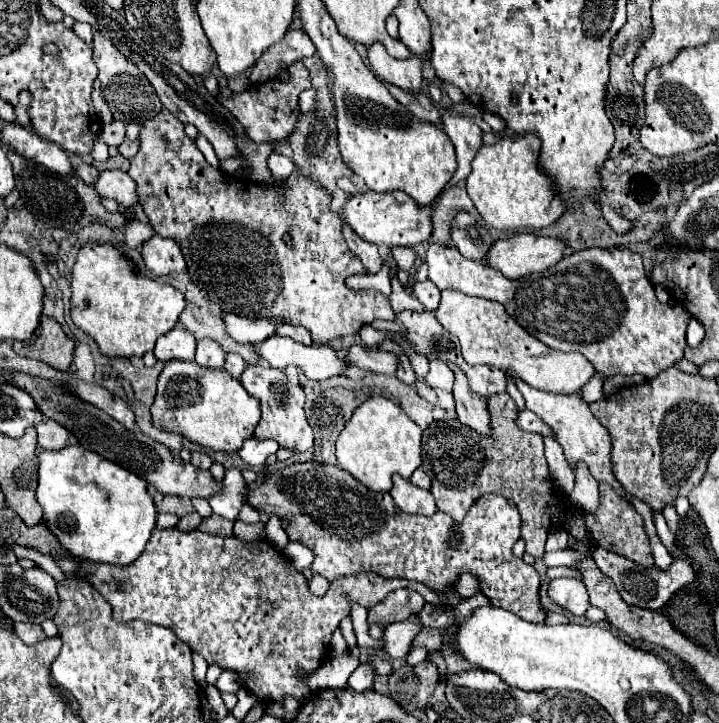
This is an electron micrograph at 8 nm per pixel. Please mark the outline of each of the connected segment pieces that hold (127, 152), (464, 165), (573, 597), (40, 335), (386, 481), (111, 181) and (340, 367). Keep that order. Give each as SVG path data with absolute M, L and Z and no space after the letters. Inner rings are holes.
M123 140L121 142L121 146L119 146L119 152L121 152L121 156L125 156L125 158L133 158L135 154L137 154L137 150L139 150L139 140Z
M441 112L441 114L443 114L443 130L457 150L459 168L457 168L455 176L449 180L449 186L453 186L459 180L465 180L469 176L471 160L475 158L477 150L483 146L483 142L481 142L483 132L469 116L449 114L449 112Z
M555 578L549 586L549 596L559 606L567 608L575 616L583 616L587 612L589 594L585 584L579 578Z
M41 316L33 338L29 342L15 342L13 350L21 356L43 360L57 370L67 370L73 360L73 340L63 332L57 320L47 316Z
M373 396L365 400L353 416L347 420L345 430L337 438L337 464L345 468L349 474L357 476L367 488L379 490L379 492L389 492L391 490L391 476L399 472L401 476L409 478L415 468L421 466L421 428L405 414L401 406L391 402L389 398L383 396Z
M103 170L99 174L99 180L95 182L95 188L99 192L99 196L107 196L117 200L119 206L131 210L137 218L143 218L143 222L147 222L147 216L139 204L137 192L135 192L135 180L121 170Z
M271 336L269 340L259 344L257 352L273 368L283 370L287 366L297 366L311 380L343 376L349 368L349 362L343 356L339 356L339 352L329 344L305 346L287 336Z

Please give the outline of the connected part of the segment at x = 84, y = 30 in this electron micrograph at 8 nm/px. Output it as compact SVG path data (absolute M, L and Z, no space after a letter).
M75 22L75 24L73 24L73 32L75 32L81 40L85 40L87 44L91 44L91 40L93 40L93 28L91 28L91 24Z

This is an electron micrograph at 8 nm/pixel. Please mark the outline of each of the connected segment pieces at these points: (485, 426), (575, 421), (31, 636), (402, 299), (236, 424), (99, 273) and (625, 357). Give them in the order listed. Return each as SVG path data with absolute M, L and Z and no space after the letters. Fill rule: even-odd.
M447 362L447 364L455 374L453 398L455 398L455 410L457 410L459 422L471 426L473 430L477 430L481 434L489 434L489 414L485 412L487 400L481 394L471 390L467 376L465 376L465 372L461 372L461 368L457 368L451 362Z
M515 378L515 384L517 384L519 392L523 394L527 408L529 408L531 412L535 412L543 422L547 422L547 424L553 428L555 438L557 438L557 442L563 446L569 464L575 466L577 460L587 462L589 472L593 474L595 480L605 480L605 482L609 482L609 484L619 492L619 496L627 498L623 486L617 482L617 478L615 478L613 472L611 472L611 464L609 464L609 448L611 448L611 444L609 444L609 434L607 434L607 430L601 426L601 422L591 414L589 404L587 404L585 400L581 400L577 394L553 394L553 392L537 390L537 388L525 384L521 378Z
M15 622L13 623L14 632L17 632L17 636L25 642L25 644L37 644L39 640L47 638L41 630L41 626L32 622Z
M391 278L391 286L393 286L393 292L391 292L391 306L395 312L403 312L403 310L415 310L415 312L425 312L425 306L413 296L413 294L407 294L399 280L397 278Z
M195 360L167 362L157 382L157 396L151 408L153 424L165 432L181 432L181 436L205 448L237 452L243 442L253 436L259 424L259 404L243 384L225 370L203 368Z
M111 242L85 244L71 268L71 318L87 332L105 356L143 356L155 348L159 336L167 334L185 308L185 296L165 284L139 274L133 264Z
M429 244L427 266L429 280L439 290L455 288L469 296L479 296L503 304L505 312L531 336L535 336L553 350L583 354L595 366L595 370L607 378L617 374L643 374L645 378L655 378L659 372L683 358L685 330L691 314L683 306L671 308L655 298L653 286L645 276L641 256L629 248L587 248L571 252L555 266L543 272L523 276L519 280L511 280L499 270L489 268L487 264L461 256L461 252L453 246L445 248L439 244Z

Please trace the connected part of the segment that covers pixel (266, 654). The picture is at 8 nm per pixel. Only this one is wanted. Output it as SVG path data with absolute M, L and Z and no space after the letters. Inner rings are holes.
M155 528L155 530L153 530L153 536L151 536L151 540L149 540L149 548L145 548L145 552L143 552L133 564L129 564L129 566L121 567L111 564L93 564L93 562L81 560L81 558L77 558L77 562L79 562L77 576L79 576L79 578L85 578L89 584L93 582L93 586L101 592L101 596L105 596L105 600L107 600L107 596L109 596L109 604L111 604L111 608L113 608L113 620L115 620L115 622L143 620L143 622L157 624L157 626L163 626L163 628L173 630L183 642L189 644L189 648L191 648L193 652L201 654L201 656L207 660L207 664L217 664L217 666L221 666L223 670L233 670L233 672L239 676L239 684L241 684L245 690L253 692L260 701L273 700L273 702L283 702L285 696L293 696L293 698L297 698L297 700L303 700L303 698L306 698L310 694L309 689L299 680L299 676L301 676L301 674L311 674L311 672L315 672L315 670L323 664L323 658L327 658L327 654L331 652L331 634L333 634L333 630L335 630L335 628L339 626L339 622L351 612L349 602L357 602L357 604L361 604L361 606L365 606L365 608L368 609L371 608L371 606L375 606L377 602L385 600L385 596L387 596L389 592L397 590L397 588L415 590L415 592L419 592L429 604L441 604L441 602L443 602L443 604L447 604L447 606L455 606L455 604L459 604L459 602L463 600L455 590L449 590L449 592L439 594L439 592L433 592L433 590L425 588L421 582L411 582L411 580L401 580L401 578L385 580L385 578L381 578L381 576L373 576L373 572L367 572L367 574L363 572L361 576L349 576L349 578L333 580L331 586L329 586L329 590L327 590L327 594L319 598L319 596L313 596L313 594L309 592L309 586L307 586L305 576L303 576L301 572L297 572L295 566L289 562L289 558L287 558L283 552L279 552L275 546L271 546L269 540L263 538L263 540L255 540L255 542L245 542L245 540L241 540L241 538L237 538L237 536L227 536L227 538L223 538L223 536L211 536L211 534L205 534L205 532L199 532L199 530L181 532L181 530L177 530L177 528L169 528L169 530L157 530L157 528Z

